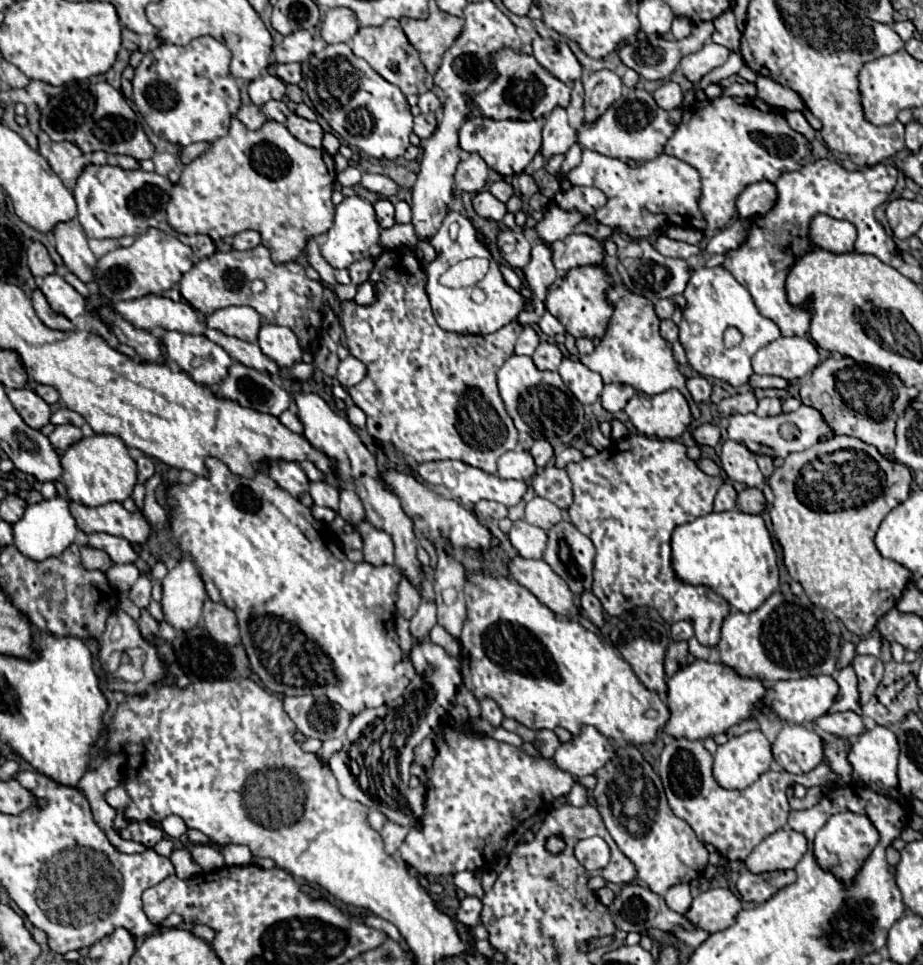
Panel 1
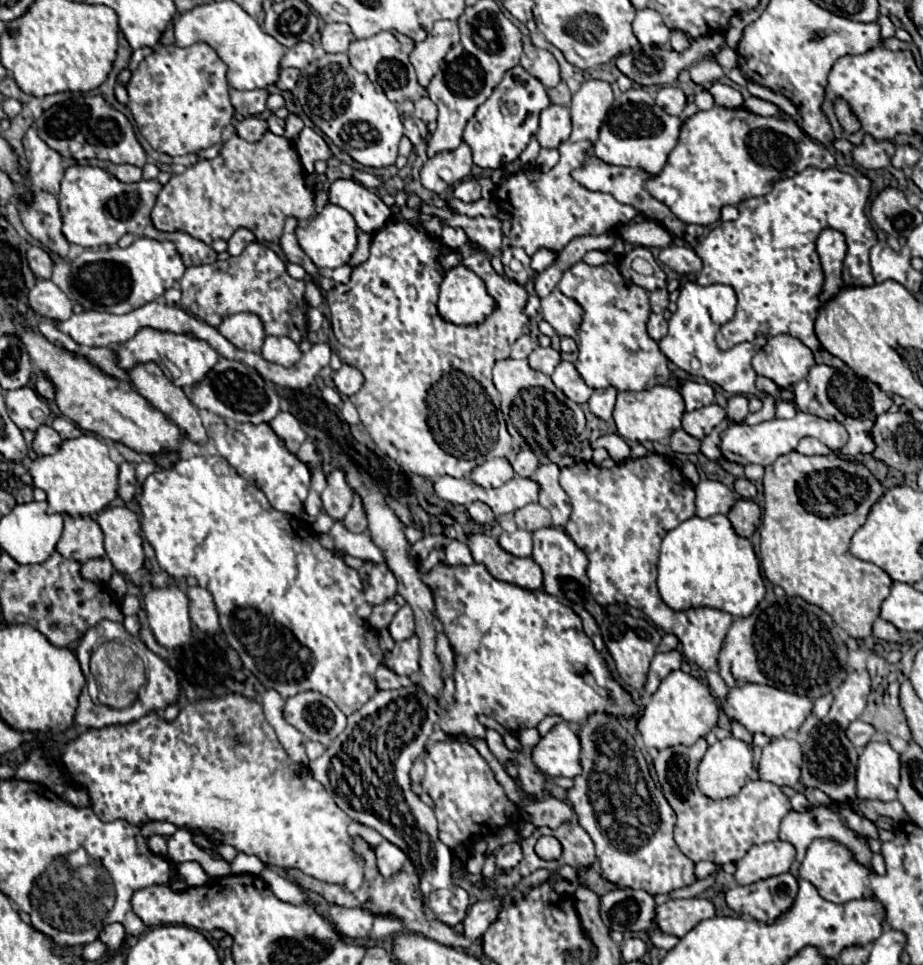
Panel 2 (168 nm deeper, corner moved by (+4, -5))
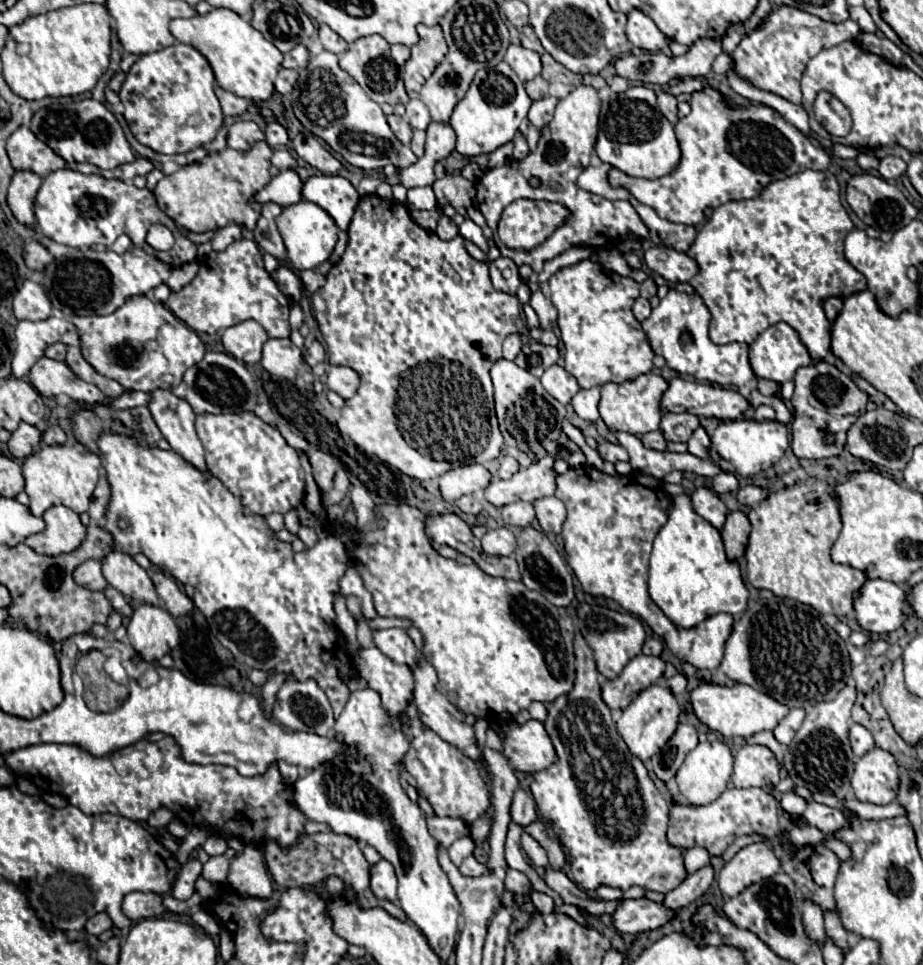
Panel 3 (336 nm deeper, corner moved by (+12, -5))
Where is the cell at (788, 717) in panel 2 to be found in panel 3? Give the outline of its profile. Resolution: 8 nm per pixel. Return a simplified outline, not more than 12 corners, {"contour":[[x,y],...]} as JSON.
{"contour":[[700,682],[690,706],[724,738],[772,730],[788,706],[746,684]]}

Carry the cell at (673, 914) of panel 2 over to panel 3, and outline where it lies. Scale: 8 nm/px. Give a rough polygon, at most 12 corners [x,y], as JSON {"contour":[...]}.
{"contour":[[646,898],[622,900],[612,912],[620,934],[664,926],[676,914]]}

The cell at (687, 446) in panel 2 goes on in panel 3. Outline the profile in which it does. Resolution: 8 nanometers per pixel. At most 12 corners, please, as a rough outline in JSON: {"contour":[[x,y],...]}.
{"contour":[[658,430],[642,434],[646,448],[666,450],[666,440]]}

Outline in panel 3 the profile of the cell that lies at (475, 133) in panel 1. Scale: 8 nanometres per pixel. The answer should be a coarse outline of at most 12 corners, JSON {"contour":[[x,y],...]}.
{"contour":[[508,64],[478,70],[454,106],[456,150],[510,142],[532,100]]}

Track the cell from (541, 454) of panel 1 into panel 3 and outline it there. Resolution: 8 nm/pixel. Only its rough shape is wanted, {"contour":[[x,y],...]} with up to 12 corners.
{"contour":[[512,456],[500,460],[498,476],[512,478],[518,472],[518,462]]}

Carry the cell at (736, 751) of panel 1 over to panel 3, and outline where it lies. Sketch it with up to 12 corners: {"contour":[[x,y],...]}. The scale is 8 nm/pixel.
{"contour":[[700,742],[674,780],[694,806],[714,802],[728,786],[732,752]]}

